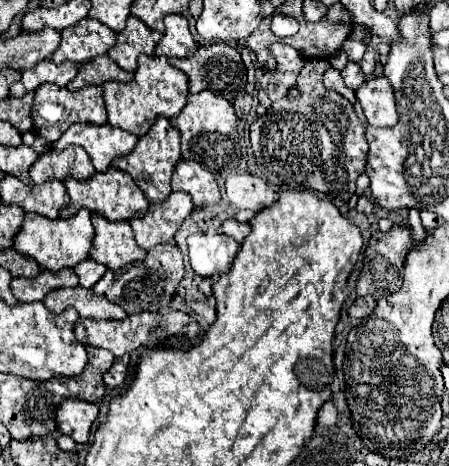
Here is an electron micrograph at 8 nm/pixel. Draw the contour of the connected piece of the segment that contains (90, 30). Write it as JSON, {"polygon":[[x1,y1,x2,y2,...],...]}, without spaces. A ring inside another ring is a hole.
{"polygon":[[84,18,80,20,80,24,64,28,60,34,60,48,52,54,52,60,56,64,86,64,92,58,106,54,116,44,116,32,92,18]]}

